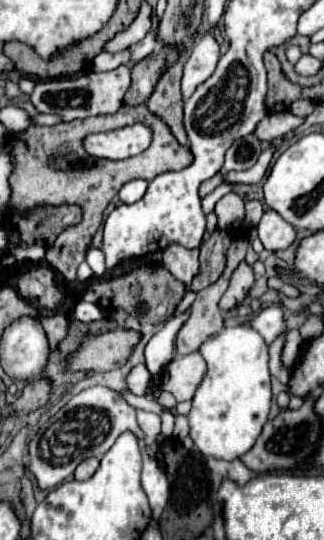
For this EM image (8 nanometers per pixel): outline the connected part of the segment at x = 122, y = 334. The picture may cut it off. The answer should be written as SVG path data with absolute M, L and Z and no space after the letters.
M114 329L102 335L88 335L80 351L68 363L74 371L110 371L128 361L134 347L142 339L140 331Z

